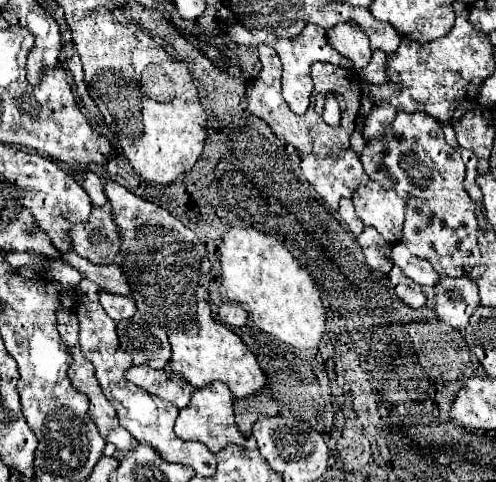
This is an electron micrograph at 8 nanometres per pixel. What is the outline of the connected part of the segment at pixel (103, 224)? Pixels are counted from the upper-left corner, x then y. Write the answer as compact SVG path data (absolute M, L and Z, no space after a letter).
M93 206L91 218L71 230L71 248L93 264L113 264L119 254L119 234L111 214Z

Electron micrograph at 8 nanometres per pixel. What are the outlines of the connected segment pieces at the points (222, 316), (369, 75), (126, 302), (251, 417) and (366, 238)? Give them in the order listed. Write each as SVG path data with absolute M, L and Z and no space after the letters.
M223 304L219 308L219 322L225 326L243 326L247 322L247 312L239 304Z
M373 52L371 62L363 70L359 70L359 74L365 80L371 80L371 84L385 84L385 82L389 82L385 62L387 62L387 56L383 52Z
M99 292L99 302L101 302L103 310L115 322L131 318L135 314L135 302L131 302L131 298L127 298L127 296L115 296L115 294L107 294L107 292Z
M253 394L247 398L237 398L235 400L235 416L237 416L237 426L245 436L251 436L251 426L257 422L257 418L265 412L277 414L279 406L271 398L267 400L267 394Z
M365 228L359 236L357 242L365 254L365 260L371 268L383 270L385 274L393 268L391 262L391 244L381 238L381 234L375 228Z

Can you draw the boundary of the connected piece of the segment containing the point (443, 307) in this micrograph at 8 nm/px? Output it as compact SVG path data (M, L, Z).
M443 276L435 284L435 314L441 322L457 329L465 329L471 314L479 306L477 286L469 276Z

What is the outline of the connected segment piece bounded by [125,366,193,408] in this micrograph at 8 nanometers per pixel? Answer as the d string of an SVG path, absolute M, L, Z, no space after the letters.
M131 366L125 378L149 394L155 394L177 408L185 408L191 400L193 386L175 372L153 370L151 366Z

